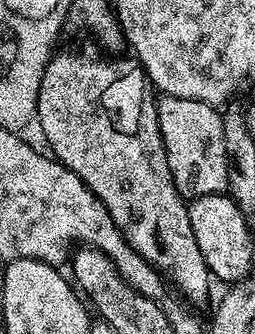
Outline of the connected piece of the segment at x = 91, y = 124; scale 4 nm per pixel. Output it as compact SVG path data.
M95 45L92 46L84 46L81 50L64 50L61 54L60 51L53 53L52 57L48 59L48 63L44 66L42 84L38 84L35 121L38 126L40 122L40 130L44 133L45 140L48 141L49 148L47 147L47 149L50 151L51 157L62 163L66 168L70 168L70 172L74 172L74 176L81 178L90 188L90 192L94 192L94 196L98 196L98 200L102 200L106 212L110 212L114 224L120 229L128 245L137 254L140 254L149 265L155 267L169 283L172 281L190 301L204 302L208 298L208 289L214 284L214 277L211 271L208 270L202 252L198 249L198 240L194 240L194 228L190 228L188 202L180 195L178 188L172 182L170 164L166 160L166 148L162 140L162 132L160 131L160 107L158 105L157 91L154 89L150 79L148 79L148 74L140 67L140 63L136 61L135 57L105 56Z

